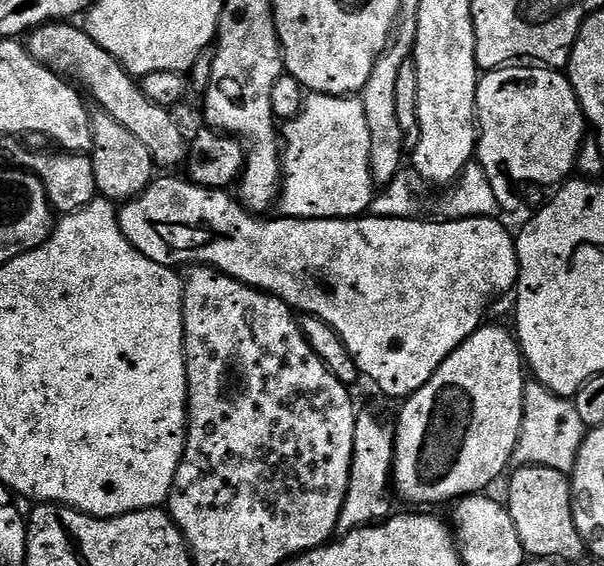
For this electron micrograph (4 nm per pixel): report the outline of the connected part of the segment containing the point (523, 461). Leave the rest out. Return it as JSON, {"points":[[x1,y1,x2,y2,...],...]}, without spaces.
{"points":[[526,382,525,416,513,454,513,463,517,467,546,467,566,473,572,472,586,434,587,428,579,417,576,402,554,395,539,382]]}

